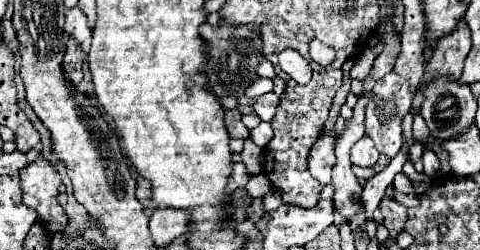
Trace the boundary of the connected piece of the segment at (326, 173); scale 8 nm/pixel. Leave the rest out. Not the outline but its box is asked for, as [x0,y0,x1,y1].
[309,134,335,182]

